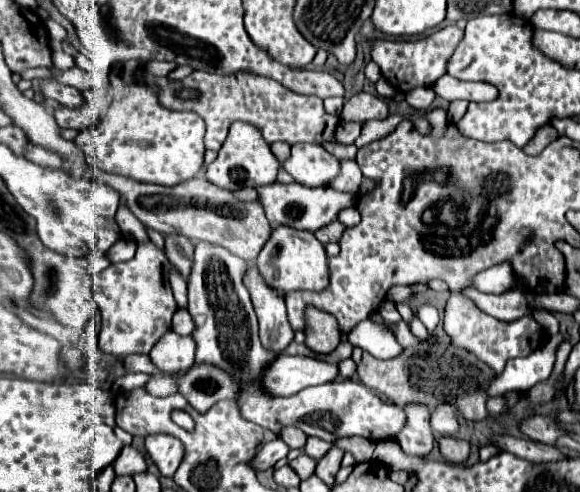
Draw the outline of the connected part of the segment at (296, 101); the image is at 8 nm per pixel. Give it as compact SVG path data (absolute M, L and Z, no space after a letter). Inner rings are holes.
M142 70L136 72L138 80L152 82L160 86L160 104L170 108L170 110L192 110L198 116L204 118L206 122L206 140L204 146L210 150L220 150L228 128L232 122L242 120L260 130L264 140L268 144L272 142L314 142L320 144L324 140L334 142L334 132L338 126L338 118L332 114L326 114L322 100L316 96L304 96L288 90L286 86L278 84L272 78L260 78L254 74L234 74L234 76L218 76L218 74L208 74L208 72L192 72L184 82L170 82L168 78L146 78ZM182 88L194 88L200 92L200 98L194 100L182 100L176 96Z

